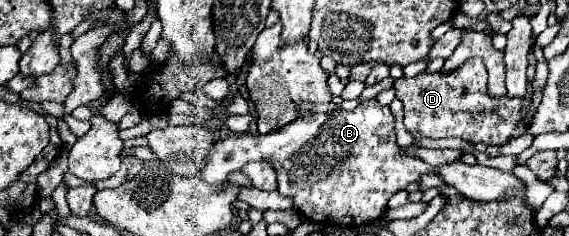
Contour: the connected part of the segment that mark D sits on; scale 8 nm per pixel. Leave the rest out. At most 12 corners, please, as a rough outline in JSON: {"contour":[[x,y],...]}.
{"contour":[[483,61],[393,83],[411,135],[507,143],[531,105]]}

